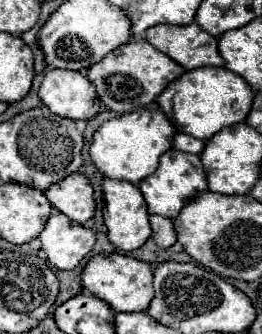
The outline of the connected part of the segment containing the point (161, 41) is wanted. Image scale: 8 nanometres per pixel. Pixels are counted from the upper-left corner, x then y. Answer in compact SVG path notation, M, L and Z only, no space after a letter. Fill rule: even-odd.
M196 23L182 27L154 25L146 31L146 41L184 69L198 69L202 65L224 67L224 59L218 51L218 39L202 31Z

